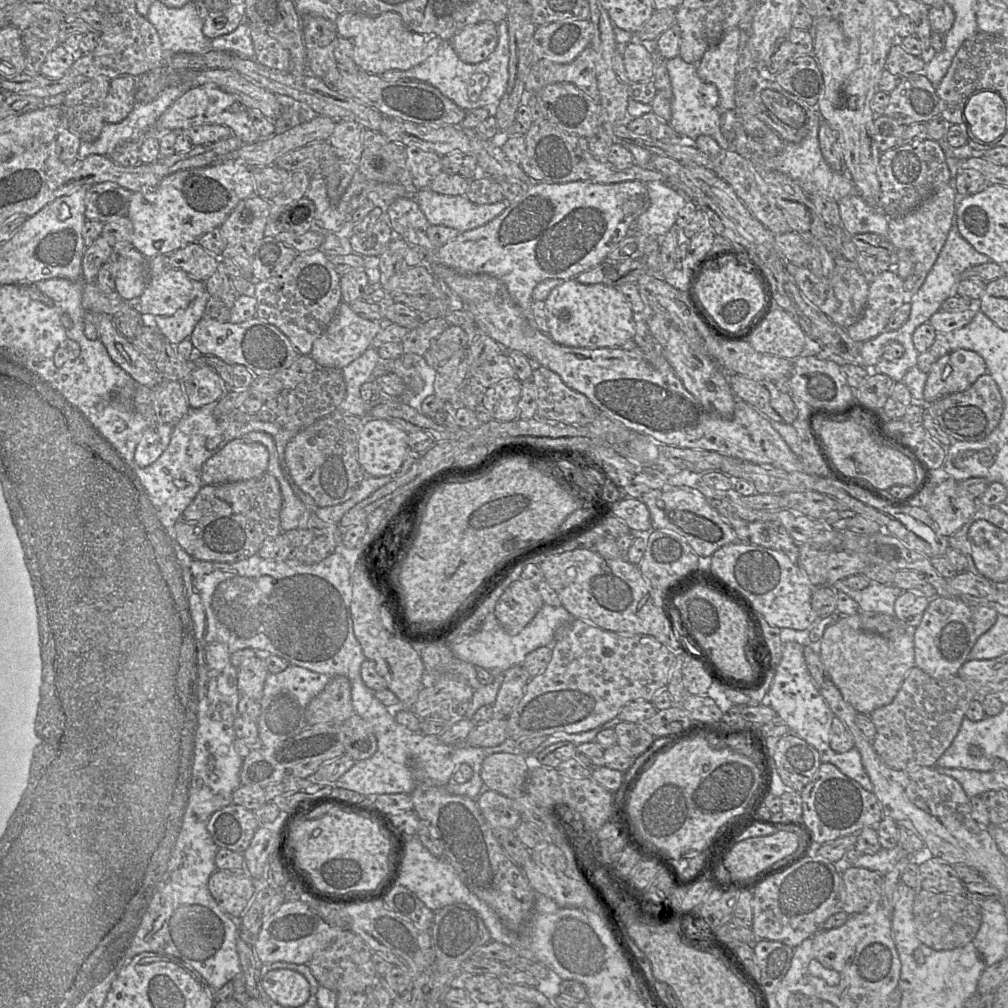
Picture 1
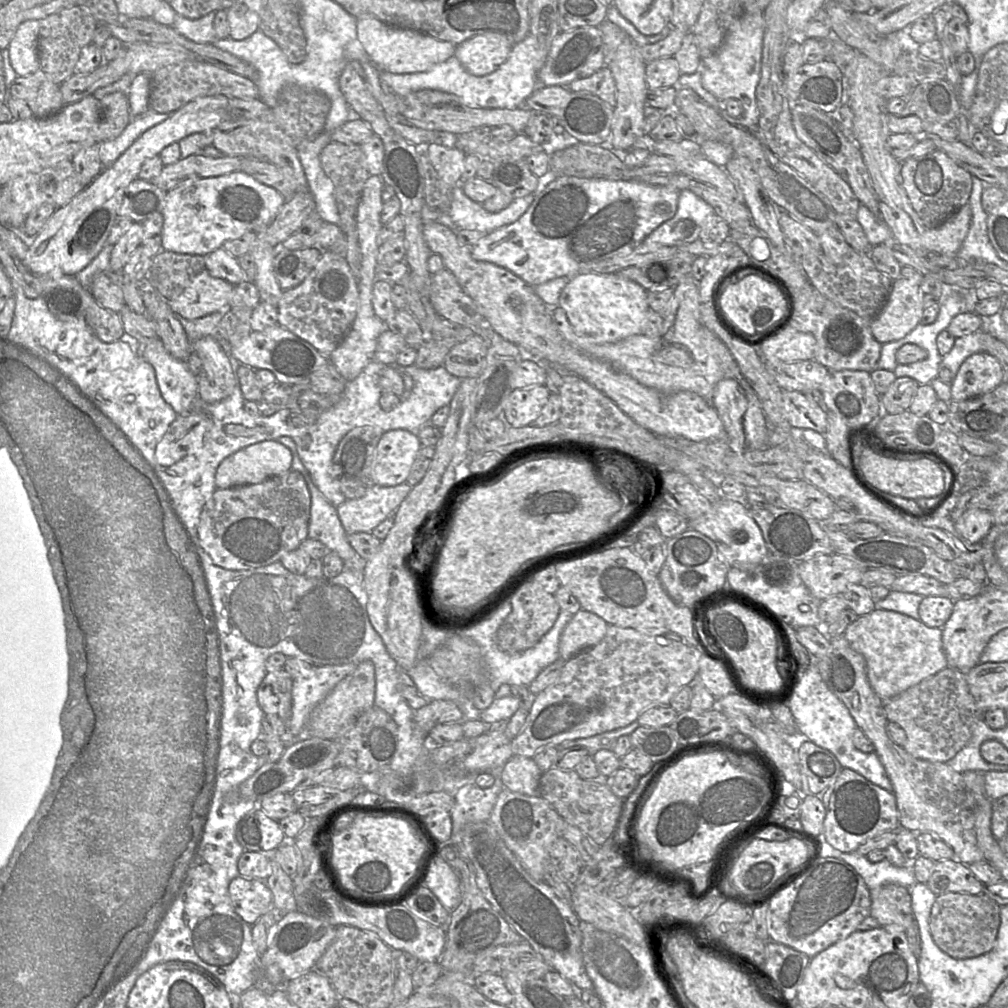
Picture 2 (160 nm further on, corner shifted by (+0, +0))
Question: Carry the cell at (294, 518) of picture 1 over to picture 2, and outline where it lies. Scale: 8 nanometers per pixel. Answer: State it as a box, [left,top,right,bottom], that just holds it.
[305,477,357,560]

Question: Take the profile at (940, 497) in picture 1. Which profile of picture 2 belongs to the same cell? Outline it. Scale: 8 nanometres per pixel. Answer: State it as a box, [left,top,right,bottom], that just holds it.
[954,508,993,543]

